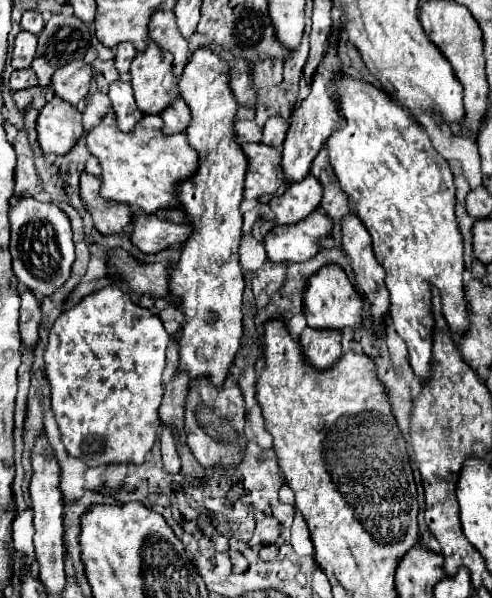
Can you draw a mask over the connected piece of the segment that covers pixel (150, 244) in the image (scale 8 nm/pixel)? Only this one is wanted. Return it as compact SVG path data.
M180 209L134 213L134 231L130 235L130 241L142 253L156 255L170 245L182 243L182 237L186 237L186 217L182 217Z

